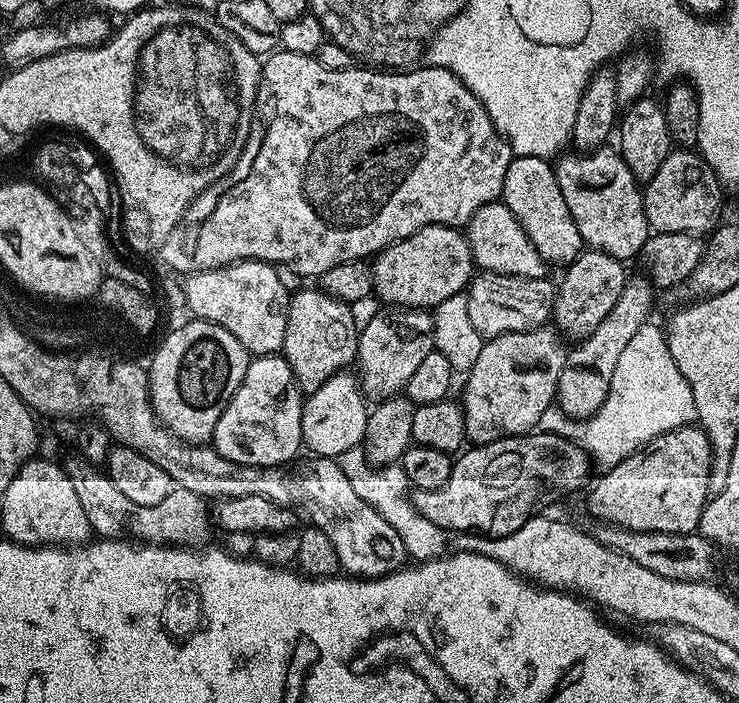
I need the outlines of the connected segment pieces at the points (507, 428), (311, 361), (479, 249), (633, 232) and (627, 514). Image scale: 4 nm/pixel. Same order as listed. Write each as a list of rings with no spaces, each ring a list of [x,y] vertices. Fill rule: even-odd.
[[[552,326],[485,339],[478,362],[466,373],[462,399],[465,434],[473,445],[519,438],[539,425],[542,414],[553,407],[558,378],[568,361],[564,343],[565,337]]]
[[[301,287],[291,293],[286,318],[286,338],[282,355],[300,384],[301,393],[318,390],[336,372],[345,371],[356,359],[360,334],[354,322],[352,305],[331,297],[319,287]]]
[[[502,202],[487,204],[475,212],[466,225],[466,235],[472,251],[472,263],[477,269],[539,280],[549,275],[549,265],[534,248],[534,242],[530,242],[526,230],[522,230],[518,218],[514,218]]]
[[[605,146],[585,151],[580,156],[564,154],[555,161],[558,186],[570,214],[574,214],[574,226],[582,234],[589,249],[610,254],[625,262],[639,257],[650,235],[648,219],[644,213],[644,194],[641,181],[626,166],[615,147]]]
[[[699,426],[675,428],[645,444],[640,451],[627,456],[612,468],[607,469],[587,489],[588,508],[597,521],[616,524],[626,530],[686,534],[696,532],[700,526],[702,510],[710,499],[710,470],[712,469],[712,443]]]

